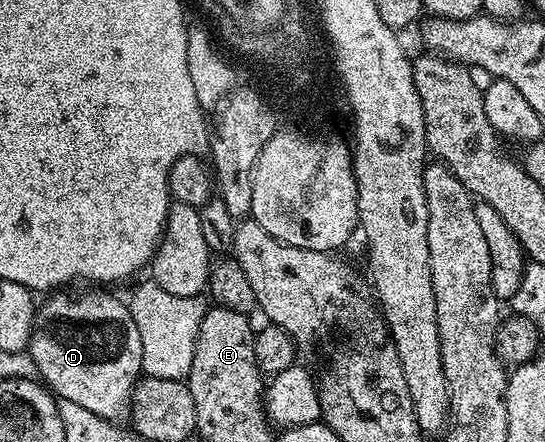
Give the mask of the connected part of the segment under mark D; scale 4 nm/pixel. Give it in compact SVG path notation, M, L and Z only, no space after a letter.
M86 289L79 299L73 299L72 296L66 295L70 293L54 293L46 299L37 304L34 312L34 327L30 337L30 343L28 346L28 354L34 362L35 372L40 376L41 382L45 384L47 388L59 400L67 399L72 401L73 404L82 405L85 409L89 409L91 413L94 413L96 417L102 417L107 419L108 422L118 425L121 424L121 419L131 414L132 407L132 396L134 393L134 385L138 382L140 376L143 374L141 367L141 343L139 330L136 329L136 323L132 319L132 313L129 311L127 304L121 299L118 300L114 295L105 295L105 290L102 289Z

